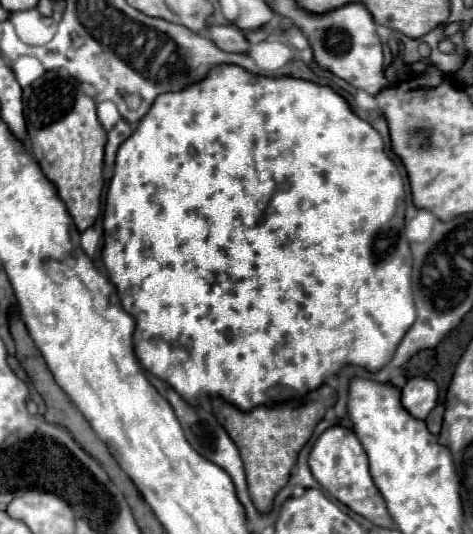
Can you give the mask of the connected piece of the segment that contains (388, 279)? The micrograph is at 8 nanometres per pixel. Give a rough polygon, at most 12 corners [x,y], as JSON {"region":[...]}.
{"region":[[213,66],[117,152],[103,262],[189,404],[383,368],[403,178]]}

